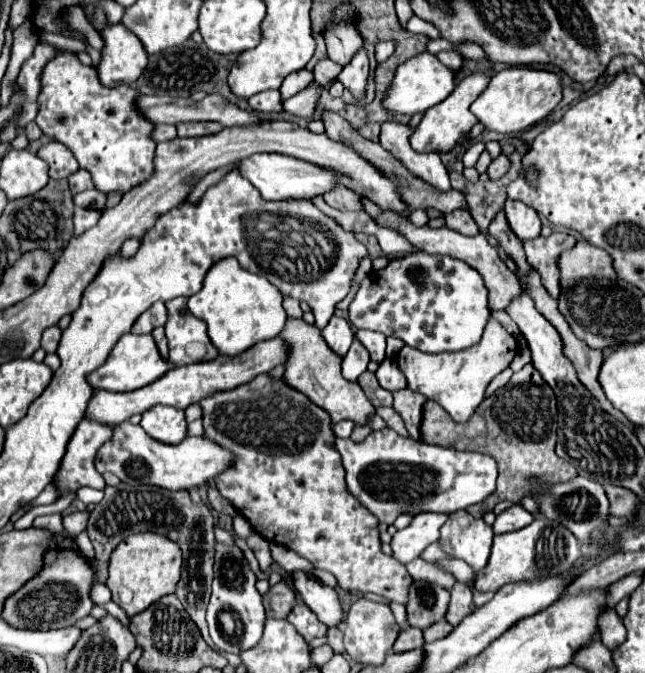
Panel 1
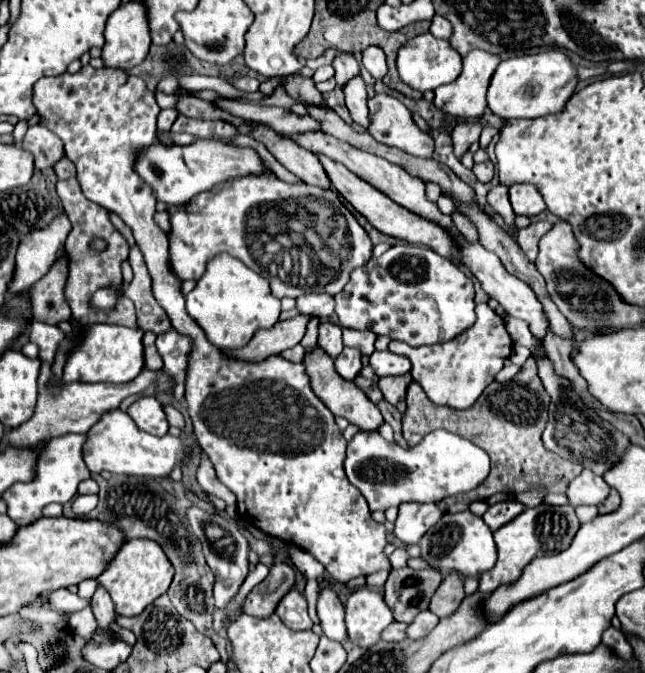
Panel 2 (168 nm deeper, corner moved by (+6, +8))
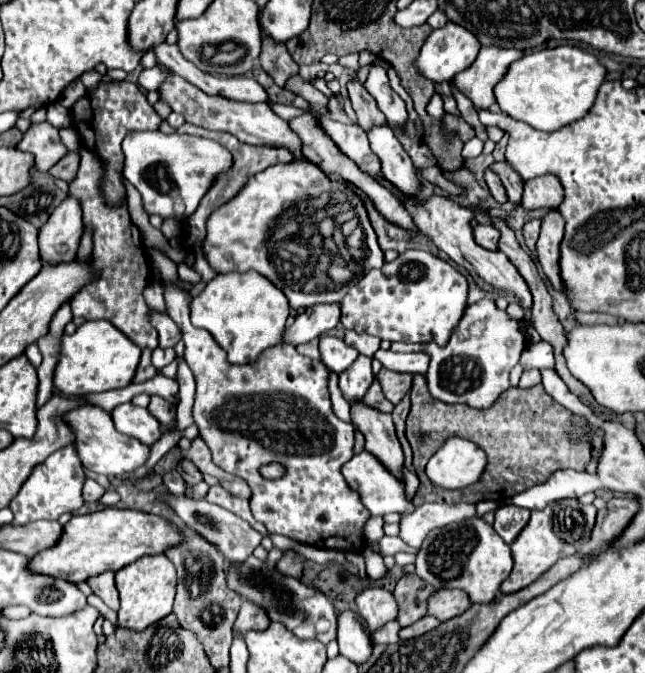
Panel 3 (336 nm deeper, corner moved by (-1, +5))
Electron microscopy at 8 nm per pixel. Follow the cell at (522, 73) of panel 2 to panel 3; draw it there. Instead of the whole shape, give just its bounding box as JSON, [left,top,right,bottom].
[494,44,606,132]

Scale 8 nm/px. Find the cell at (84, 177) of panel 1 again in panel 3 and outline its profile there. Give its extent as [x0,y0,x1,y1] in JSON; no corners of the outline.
[50,152,80,182]

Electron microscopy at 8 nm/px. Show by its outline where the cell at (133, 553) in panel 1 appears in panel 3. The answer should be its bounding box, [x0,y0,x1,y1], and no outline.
[116,554,176,630]

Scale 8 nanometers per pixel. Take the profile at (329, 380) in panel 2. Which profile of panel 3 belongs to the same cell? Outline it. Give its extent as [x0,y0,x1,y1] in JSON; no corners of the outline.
[352,402,404,476]

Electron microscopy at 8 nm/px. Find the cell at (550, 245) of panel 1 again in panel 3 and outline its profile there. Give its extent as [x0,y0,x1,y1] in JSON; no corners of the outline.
[524,220,540,256]

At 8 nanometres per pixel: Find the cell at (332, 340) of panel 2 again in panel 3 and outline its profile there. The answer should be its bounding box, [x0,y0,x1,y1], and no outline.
[320,336,358,374]

